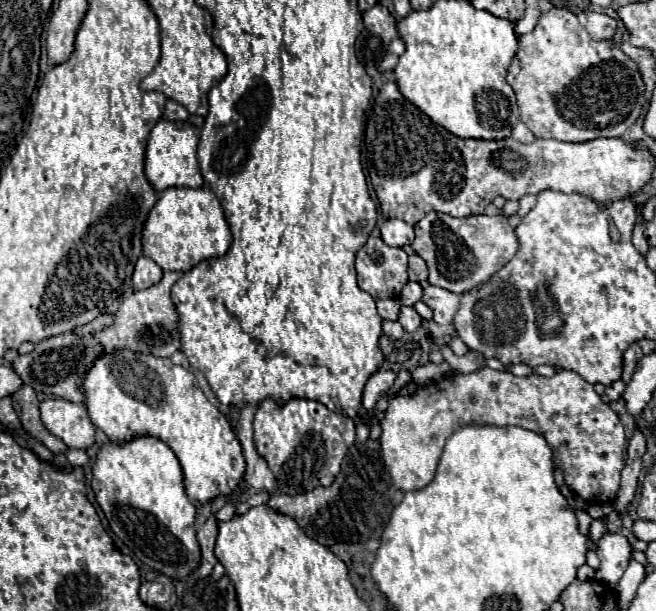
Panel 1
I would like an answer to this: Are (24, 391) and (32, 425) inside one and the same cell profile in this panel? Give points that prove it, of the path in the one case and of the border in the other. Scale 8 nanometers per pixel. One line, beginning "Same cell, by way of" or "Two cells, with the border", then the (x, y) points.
Same cell, by way of (28, 409)

